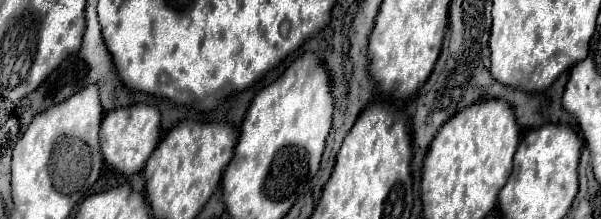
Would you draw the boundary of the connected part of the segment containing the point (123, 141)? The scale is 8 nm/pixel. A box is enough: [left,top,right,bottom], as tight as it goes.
[101,105,161,175]

